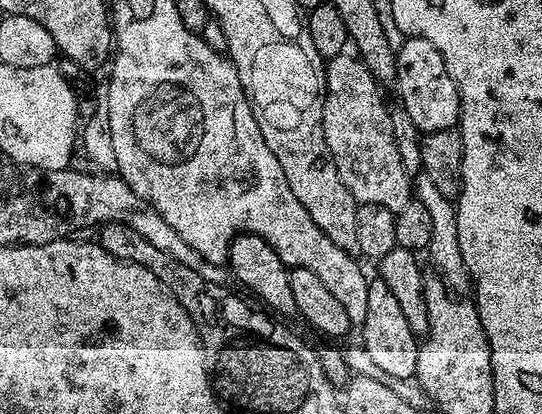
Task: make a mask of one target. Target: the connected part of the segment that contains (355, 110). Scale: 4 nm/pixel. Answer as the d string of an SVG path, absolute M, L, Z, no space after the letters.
M345 51L337 57L327 58L324 67L324 138L326 147L330 147L334 167L338 167L342 183L346 183L359 204L378 203L378 207L386 207L395 214L406 207L408 201L413 200L414 185L409 173L402 167L402 155L398 155L398 143L394 143L390 105L384 102L380 92L380 82L374 79L374 75L370 75L359 56Z

